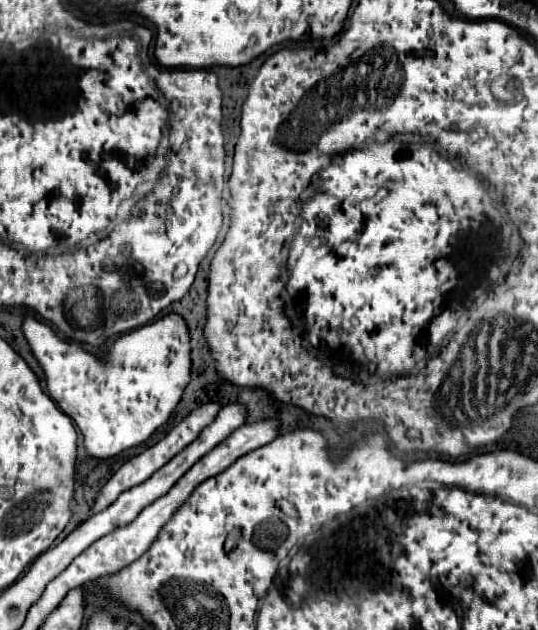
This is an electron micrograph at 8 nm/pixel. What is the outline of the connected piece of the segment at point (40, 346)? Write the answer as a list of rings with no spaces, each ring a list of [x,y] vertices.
[[[176,314],[120,336],[106,362],[60,340],[50,326],[34,318],[26,318],[22,330],[46,374],[49,395],[80,426],[86,452],[94,458],[110,458],[144,442],[170,418],[190,382],[188,328]]]

